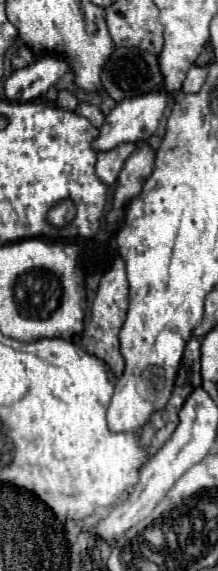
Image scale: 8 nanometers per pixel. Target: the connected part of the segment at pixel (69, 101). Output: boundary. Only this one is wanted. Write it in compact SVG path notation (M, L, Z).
M60 91L60 93L58 93L58 101L56 101L56 105L58 105L60 109L70 109L70 111L74 111L76 105L78 105L78 101L76 101L76 97L74 97L72 93L68 93L68 91Z

